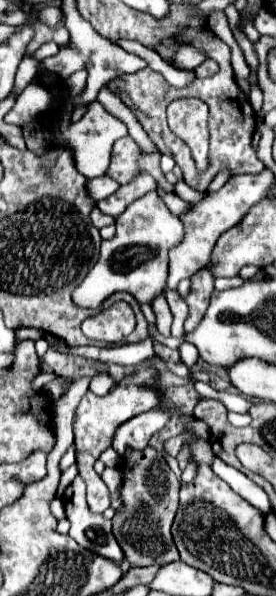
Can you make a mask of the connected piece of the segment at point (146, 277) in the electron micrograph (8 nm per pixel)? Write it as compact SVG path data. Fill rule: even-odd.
M156 191L146 193L144 197L132 201L122 215L116 217L116 235L110 241L102 241L100 259L90 269L86 279L74 289L72 301L84 309L98 309L112 293L116 291L128 291L136 297L138 303L150 303L154 297L158 297L166 289L168 281L168 251L176 247L184 239L184 225L182 221L168 211L164 201Z

